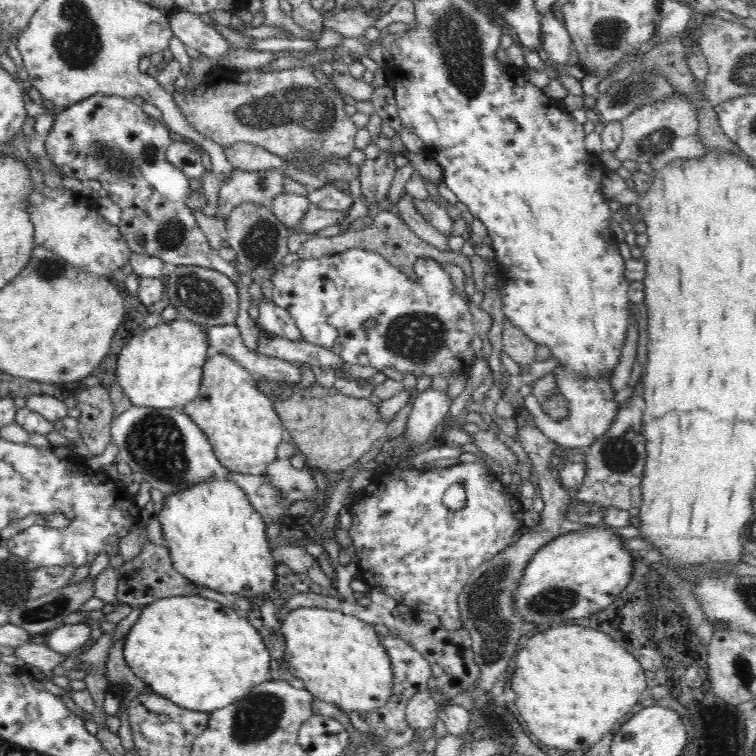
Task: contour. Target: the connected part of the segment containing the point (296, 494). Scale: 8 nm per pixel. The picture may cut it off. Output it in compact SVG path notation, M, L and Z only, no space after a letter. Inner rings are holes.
M277 457L268 464L265 474L267 474L270 484L286 502L313 501L318 494L313 471L308 468L299 470L292 467L288 458Z

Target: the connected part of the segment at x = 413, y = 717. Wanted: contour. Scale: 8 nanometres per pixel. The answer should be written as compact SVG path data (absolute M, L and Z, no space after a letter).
M426 690L417 692L408 701L406 708L406 721L410 726L422 734L427 728L434 727L439 717L437 702L432 693Z

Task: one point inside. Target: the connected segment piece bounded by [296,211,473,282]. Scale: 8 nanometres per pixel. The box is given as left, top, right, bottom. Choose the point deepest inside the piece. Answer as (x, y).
(388, 234)

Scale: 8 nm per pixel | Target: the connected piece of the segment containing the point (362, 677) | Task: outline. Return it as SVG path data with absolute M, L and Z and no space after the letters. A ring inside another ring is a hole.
M296 608L292 610L290 614L282 613L282 635L286 639L286 650L285 659L288 662L288 669L294 678L302 679L305 683L305 688L312 693L314 699L320 699L328 703L332 703L338 707L338 709L344 711L344 713L350 714L351 712L361 713L370 712L375 708L380 708L382 705L387 703L387 700L392 694L392 689L394 687L394 673L392 673L392 662L386 649L380 643L381 637L376 633L373 626L364 623L362 620L358 620L355 616L348 614L343 614L338 610L327 610L326 608Z

